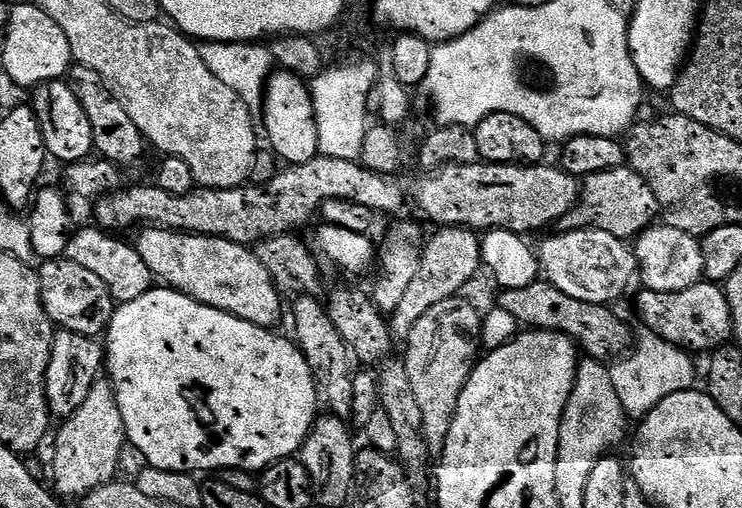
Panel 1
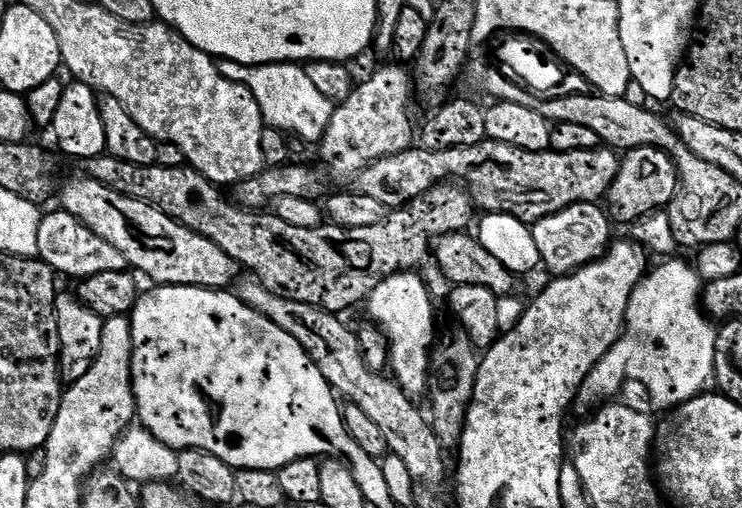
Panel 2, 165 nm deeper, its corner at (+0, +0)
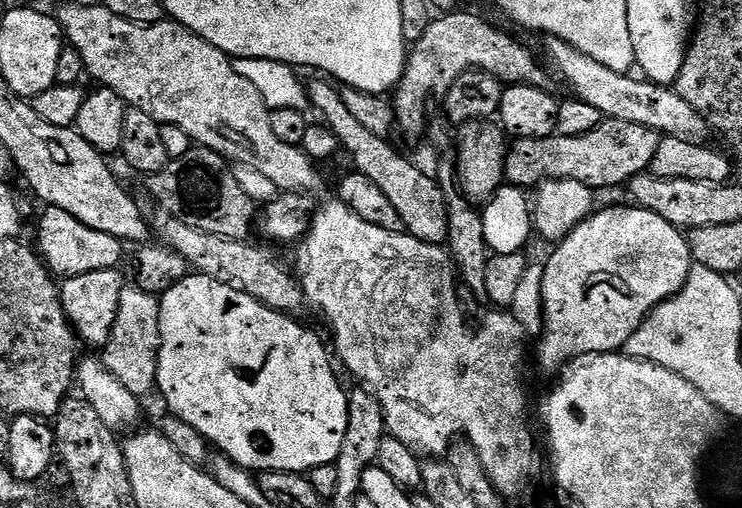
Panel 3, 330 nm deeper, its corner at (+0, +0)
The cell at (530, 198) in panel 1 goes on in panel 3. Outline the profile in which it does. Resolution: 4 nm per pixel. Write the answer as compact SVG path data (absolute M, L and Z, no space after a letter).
M610 119L590 130L590 134L513 139L504 157L504 179L525 190L535 189L546 180L577 180L593 190L616 188L619 184L621 187L651 169L661 139L660 133L646 126Z

